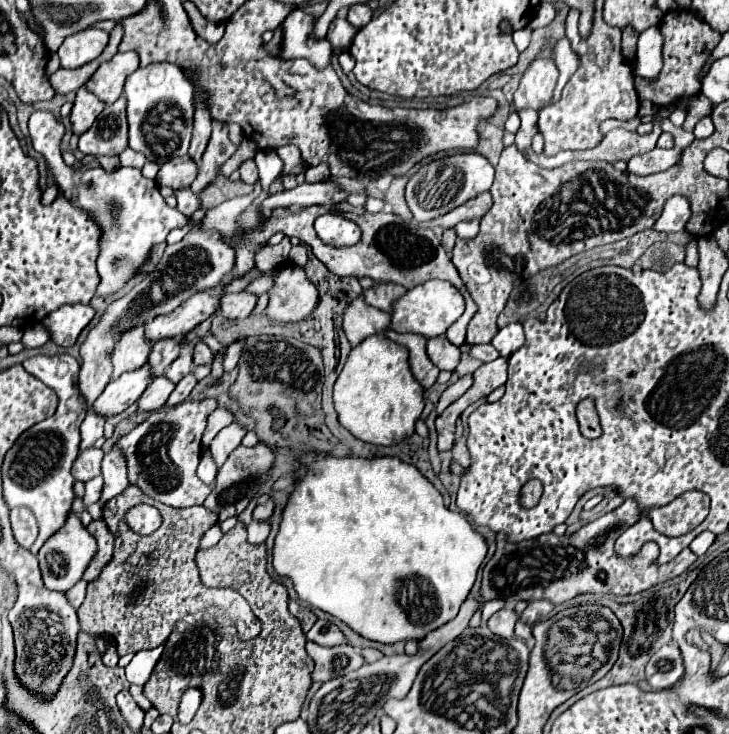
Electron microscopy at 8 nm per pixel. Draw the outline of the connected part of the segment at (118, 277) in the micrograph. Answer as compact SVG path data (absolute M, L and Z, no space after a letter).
M36 111L28 123L32 147L44 155L48 161L48 171L54 177L54 185L60 191L60 197L66 197L74 207L86 211L102 229L100 235L100 255L96 259L96 269L100 275L100 283L96 287L96 295L110 295L120 291L140 269L150 261L152 249L158 243L164 243L172 229L182 229L192 225L194 229L202 227L202 221L192 223L190 217L182 215L178 209L166 205L164 197L158 191L156 181L146 179L140 169L120 167L112 173L102 167L76 171L62 161L60 139L64 135L64 125L54 119L48 111Z

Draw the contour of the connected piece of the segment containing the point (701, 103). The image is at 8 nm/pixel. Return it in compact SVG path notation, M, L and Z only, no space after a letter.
M700 93L698 97L692 97L690 103L686 103L686 121L682 125L684 131L692 131L694 125L704 117L712 113L712 103Z

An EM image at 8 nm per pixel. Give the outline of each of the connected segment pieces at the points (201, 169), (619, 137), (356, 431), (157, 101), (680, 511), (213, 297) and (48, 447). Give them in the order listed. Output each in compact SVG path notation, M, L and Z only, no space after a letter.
M212 119L212 135L210 135L208 147L202 155L202 161L198 163L198 175L196 175L194 183L190 185L190 189L194 193L200 193L214 179L214 175L220 171L220 165L236 153L236 149L238 149L238 145L234 145L228 139L226 125Z
M654 123L652 133L648 135L638 135L638 133L630 133L624 129L614 129L610 131L600 143L598 147L586 149L586 151L562 151L554 157L546 157L542 155L534 155L532 149L526 151L526 157L530 161L534 161L540 167L562 167L570 161L606 161L606 163L616 163L616 161L630 161L636 155L644 155L646 151L652 151L656 147L656 139L660 137L660 125Z
M382 335L366 337L350 351L338 375L334 407L340 425L366 443L394 445L406 439L406 435L414 435L414 423L424 409L424 389L410 373L406 349Z
M154 63L136 69L124 85L128 99L130 147L146 155L148 161L160 163L160 153L188 151L194 121L194 87L174 63Z
M688 491L666 507L650 511L650 517L656 519L656 529L660 529L660 533L688 533L707 517L709 510L708 495Z
M222 287L202 291L186 299L178 309L168 315L158 315L156 319L144 325L144 335L148 341L156 343L158 339L174 339L184 337L190 329L194 329L200 321L208 319L216 309L222 297Z
M38 355L24 361L24 369L38 377L42 383L52 387L58 393L58 411L54 417L44 419L36 427L26 429L16 443L10 447L10 451L4 455L2 463L2 491L4 501L8 507L28 507L32 509L38 522L38 536L34 545L30 547L32 553L38 553L38 549L46 543L46 539L56 533L62 523L66 521L66 515L72 509L74 501L74 477L70 473L72 463L78 455L78 443L80 443L80 423L88 413L88 403L78 391L78 371L80 363L70 355Z

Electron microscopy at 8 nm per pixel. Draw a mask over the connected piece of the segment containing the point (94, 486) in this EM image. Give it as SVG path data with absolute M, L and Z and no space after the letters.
M94 477L90 481L86 481L86 495L84 495L84 507L88 509L92 503L96 503L100 499L102 493L102 477Z

